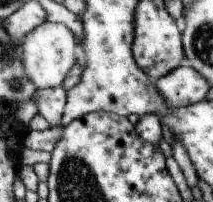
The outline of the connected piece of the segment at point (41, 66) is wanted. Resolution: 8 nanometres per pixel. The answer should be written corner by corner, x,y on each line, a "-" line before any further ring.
46,21
28,33
21,45
21,61
29,81
32,81
37,89
62,86
68,71
76,63
78,44
81,44
80,39
62,23

